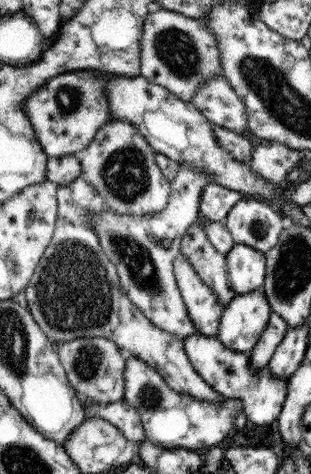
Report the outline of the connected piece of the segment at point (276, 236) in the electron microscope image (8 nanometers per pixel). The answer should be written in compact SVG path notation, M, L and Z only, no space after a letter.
M241 199L236 202L224 223L236 245L250 246L265 253L276 248L284 231L282 215L258 200Z

